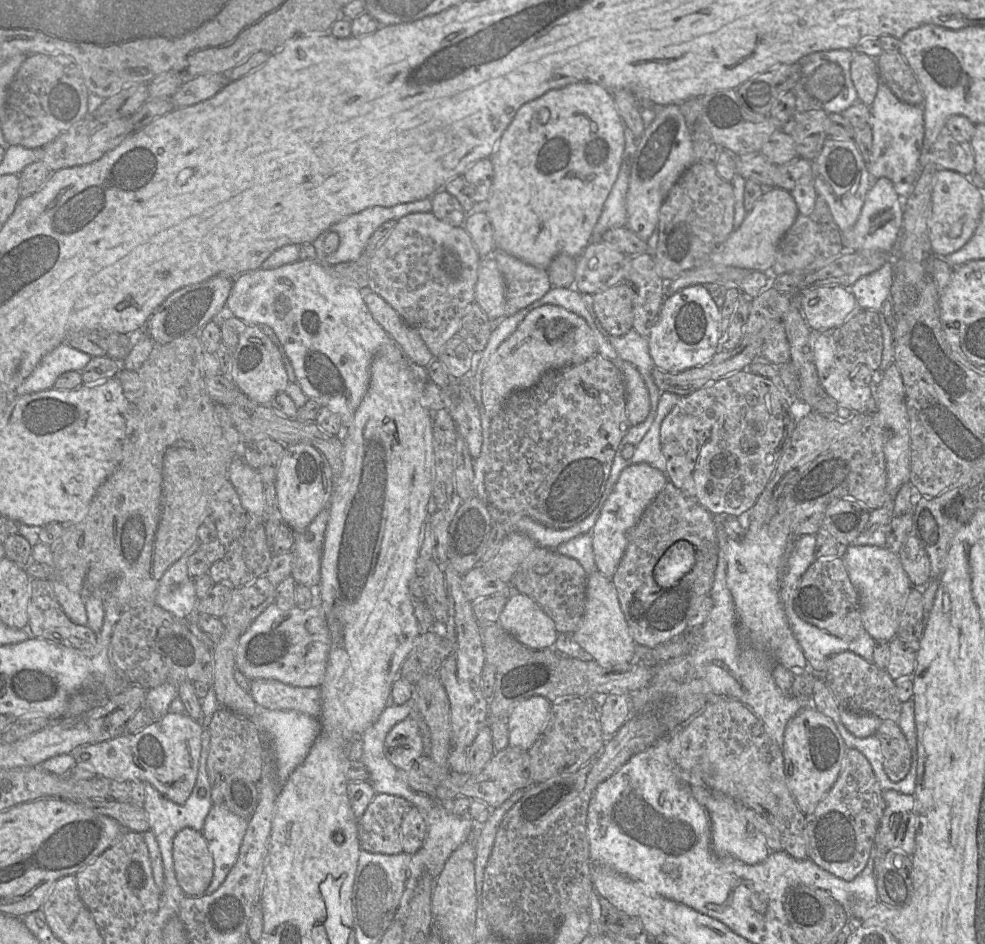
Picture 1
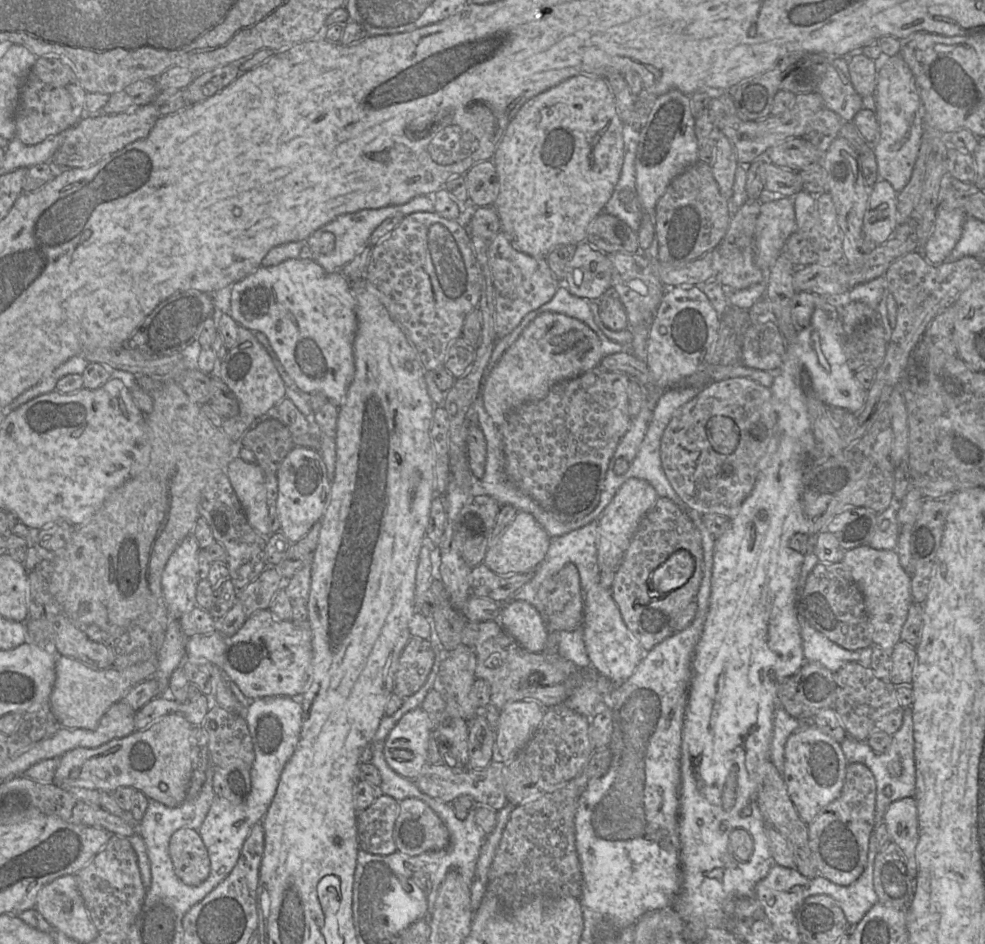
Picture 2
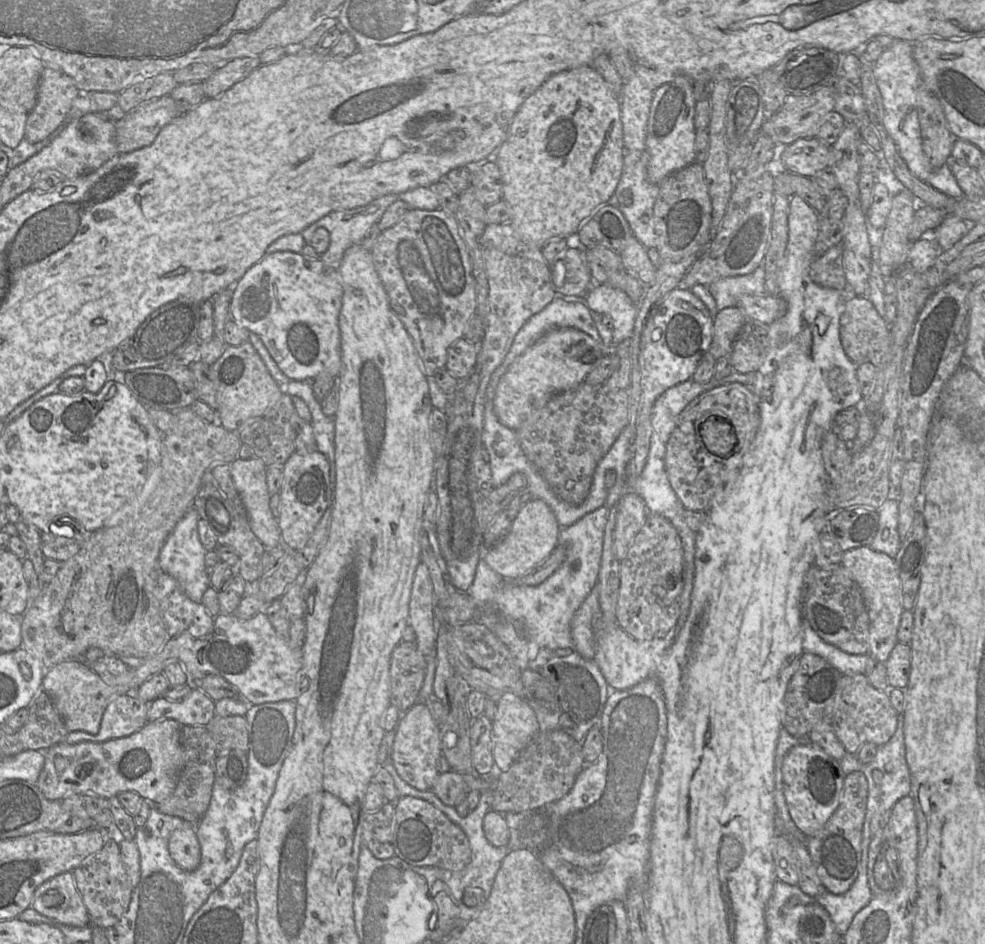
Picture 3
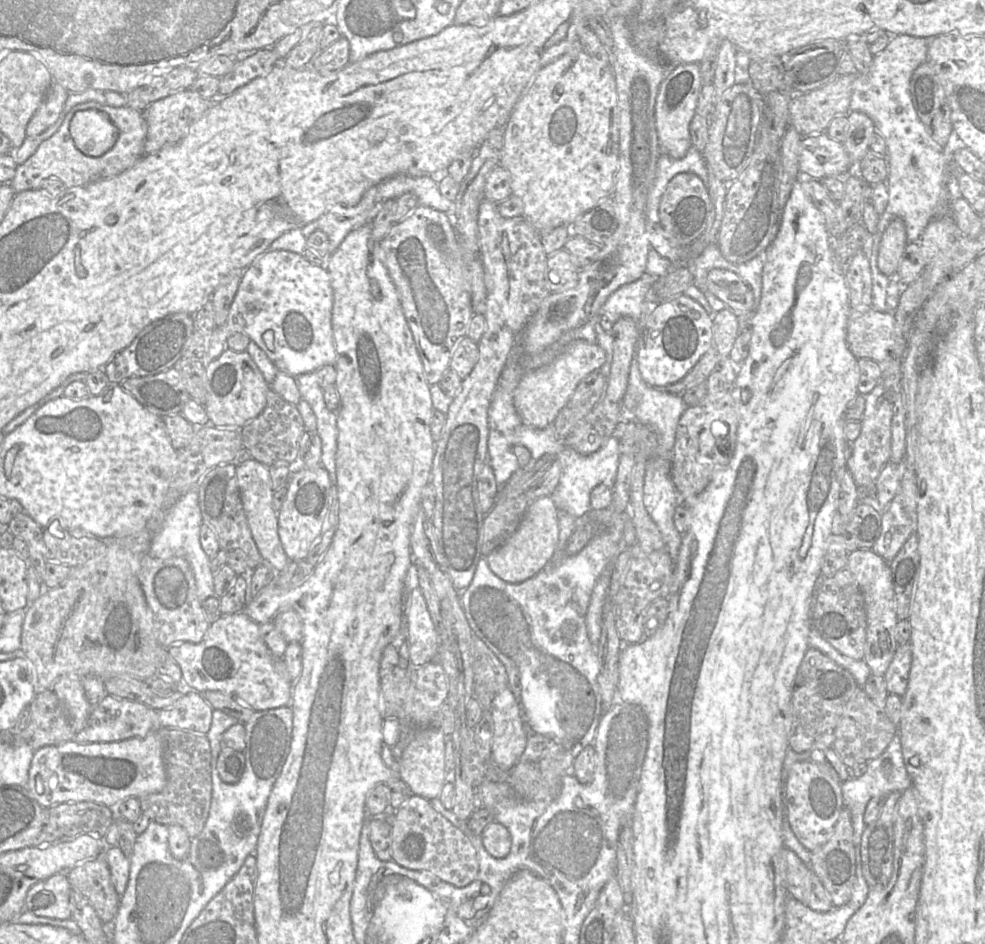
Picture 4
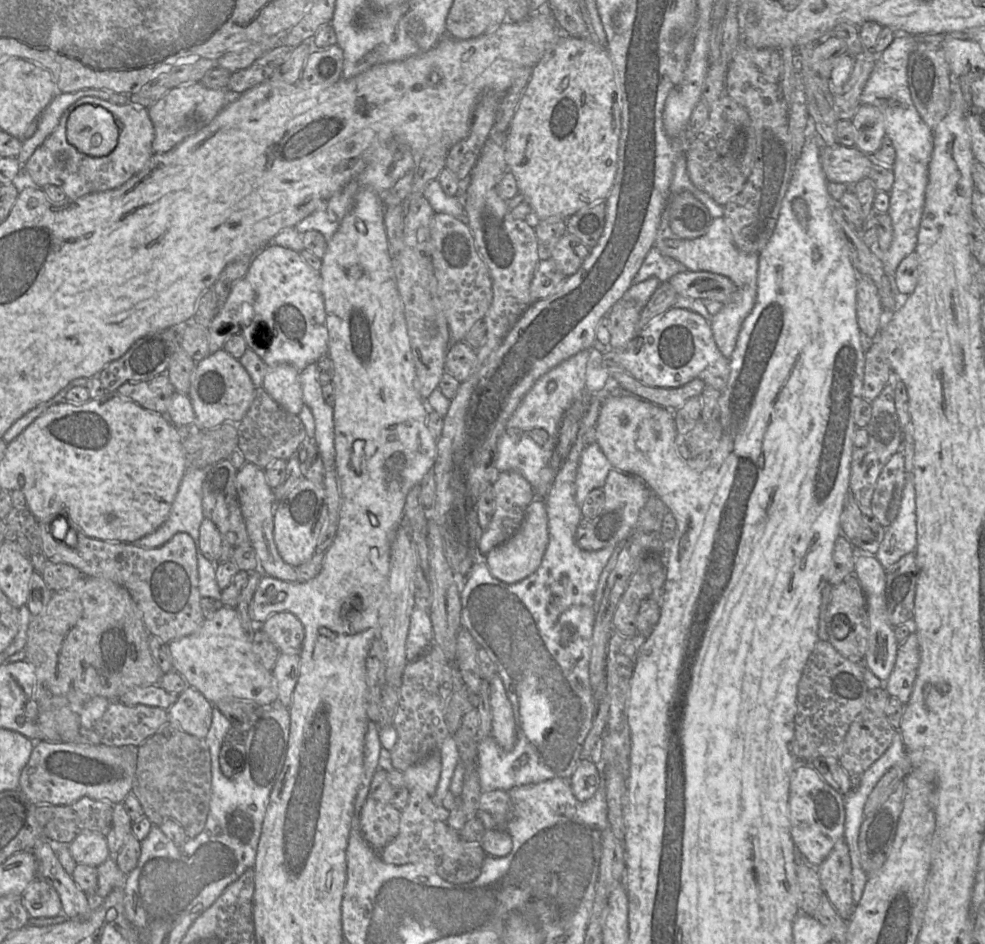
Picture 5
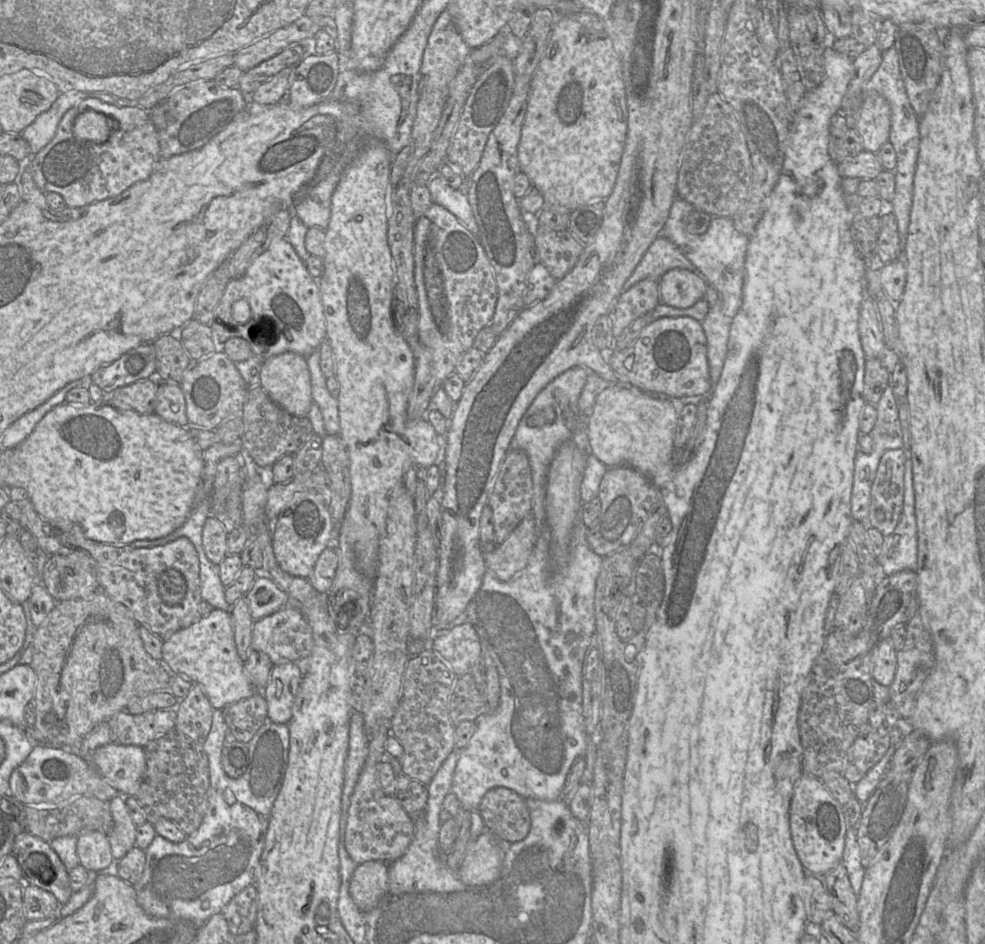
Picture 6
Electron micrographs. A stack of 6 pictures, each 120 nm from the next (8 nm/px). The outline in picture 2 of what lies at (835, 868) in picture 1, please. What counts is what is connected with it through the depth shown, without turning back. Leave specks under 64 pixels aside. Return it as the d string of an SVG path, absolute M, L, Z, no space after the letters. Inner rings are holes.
M848 763L840 795L807 824L809 848L818 875L836 885L848 886L863 873L874 828L875 805L876 782L872 772L862 763Z

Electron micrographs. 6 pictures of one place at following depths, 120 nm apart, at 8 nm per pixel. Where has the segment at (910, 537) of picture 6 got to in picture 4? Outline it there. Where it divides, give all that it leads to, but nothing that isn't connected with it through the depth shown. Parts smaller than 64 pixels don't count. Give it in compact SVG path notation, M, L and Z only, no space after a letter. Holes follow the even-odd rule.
M898 493L882 513L881 534L871 549L890 563L914 533L916 533L916 520L907 515L903 497Z

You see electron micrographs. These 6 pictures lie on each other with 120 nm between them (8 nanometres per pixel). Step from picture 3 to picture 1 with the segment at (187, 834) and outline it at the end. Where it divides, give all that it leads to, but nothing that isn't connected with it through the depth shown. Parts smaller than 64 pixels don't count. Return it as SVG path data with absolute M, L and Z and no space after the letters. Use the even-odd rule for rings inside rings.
M183 828L173 840L173 866L186 896L202 896L213 877L214 862L202 831Z

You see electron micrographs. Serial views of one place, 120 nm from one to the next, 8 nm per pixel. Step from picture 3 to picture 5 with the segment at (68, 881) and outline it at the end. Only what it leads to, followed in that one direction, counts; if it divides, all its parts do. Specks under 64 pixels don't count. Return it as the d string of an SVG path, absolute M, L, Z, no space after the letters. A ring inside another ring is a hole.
M32 881L22 893L22 903L31 919L55 918L62 914L59 894L45 881Z

